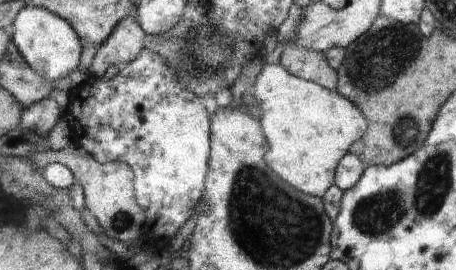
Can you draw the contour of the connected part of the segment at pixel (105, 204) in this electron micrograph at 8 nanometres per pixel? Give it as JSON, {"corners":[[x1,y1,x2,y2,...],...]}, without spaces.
{"corners":[[78,144,61,151,38,152,30,161,46,170,50,164,62,163,71,168,83,186,89,210,105,228,105,232,123,242,140,238,144,226,144,210,135,198,134,169,124,161,100,162,91,152]]}

